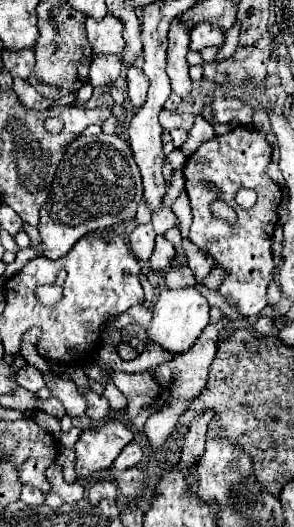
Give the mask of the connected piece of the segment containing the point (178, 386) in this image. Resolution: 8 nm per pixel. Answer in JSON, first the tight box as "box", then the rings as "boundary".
{"box":[85,316,231,432],"boundary":[[[223,316],[219,322],[211,322],[201,336],[197,338],[197,342],[193,344],[193,348],[189,352],[183,352],[181,356],[175,356],[171,362],[161,364],[155,370],[147,370],[141,374],[129,374],[129,372],[101,372],[97,364],[87,364],[85,366],[85,374],[95,380],[95,382],[107,382],[113,380],[113,384],[125,394],[127,398],[127,422],[133,430],[141,432],[145,420],[149,418],[149,414],[155,414],[157,410],[161,410],[163,406],[169,404],[169,400],[175,398],[183,398],[183,400],[193,400],[195,396],[199,396],[199,392],[205,388],[207,384],[207,374],[209,374],[209,366],[215,360],[217,354],[217,344],[219,338],[223,334],[225,328],[229,328],[231,320],[227,316]]]}

